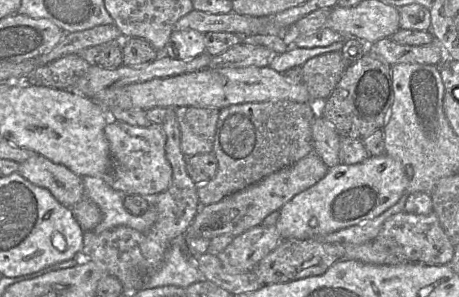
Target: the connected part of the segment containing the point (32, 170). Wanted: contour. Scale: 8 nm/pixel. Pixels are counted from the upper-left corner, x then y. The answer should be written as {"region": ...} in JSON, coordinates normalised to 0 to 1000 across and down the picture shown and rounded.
{"region":[[[89,522],[44,549],[37,579],[70,620],[105,636],[146,700],[185,663],[181,596]]]}

